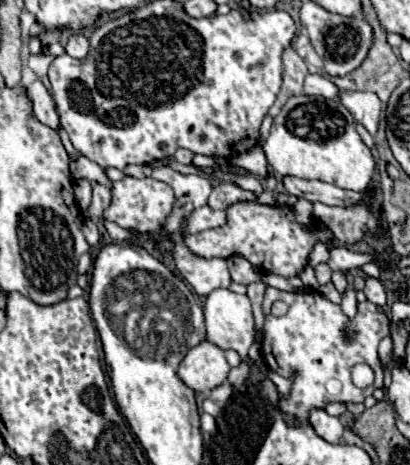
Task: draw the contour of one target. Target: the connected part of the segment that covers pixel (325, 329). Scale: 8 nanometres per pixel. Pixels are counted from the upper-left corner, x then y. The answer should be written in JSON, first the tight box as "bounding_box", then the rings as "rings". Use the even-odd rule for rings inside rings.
{"bounding_box":[262,288,390,420],"rings":[[[266,288],[264,302],[262,302],[266,324],[263,328],[262,356],[266,364],[274,372],[290,378],[296,372],[294,386],[290,398],[280,400],[280,410],[292,414],[300,420],[308,418],[310,408],[324,408],[328,402],[364,402],[366,396],[372,396],[376,388],[382,388],[384,372],[378,362],[378,344],[384,336],[388,336],[390,320],[386,314],[372,302],[360,302],[358,312],[352,320],[346,318],[340,304],[326,300],[322,294],[316,292],[282,292],[276,288]],[[282,300],[288,304],[288,312],[280,318],[270,316],[272,302]],[[344,328],[352,328],[356,332],[352,342],[346,342]],[[364,362],[372,366],[376,380],[368,388],[356,388],[350,380],[352,368]]]}

